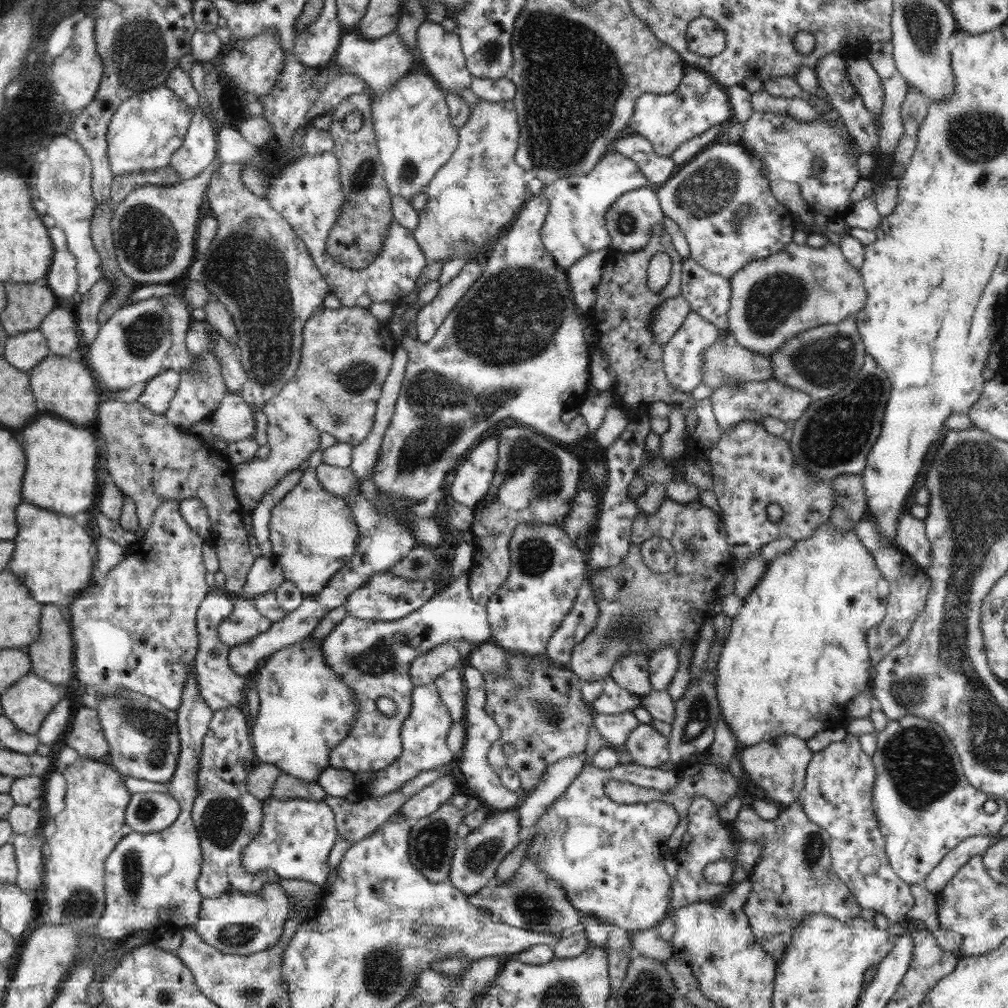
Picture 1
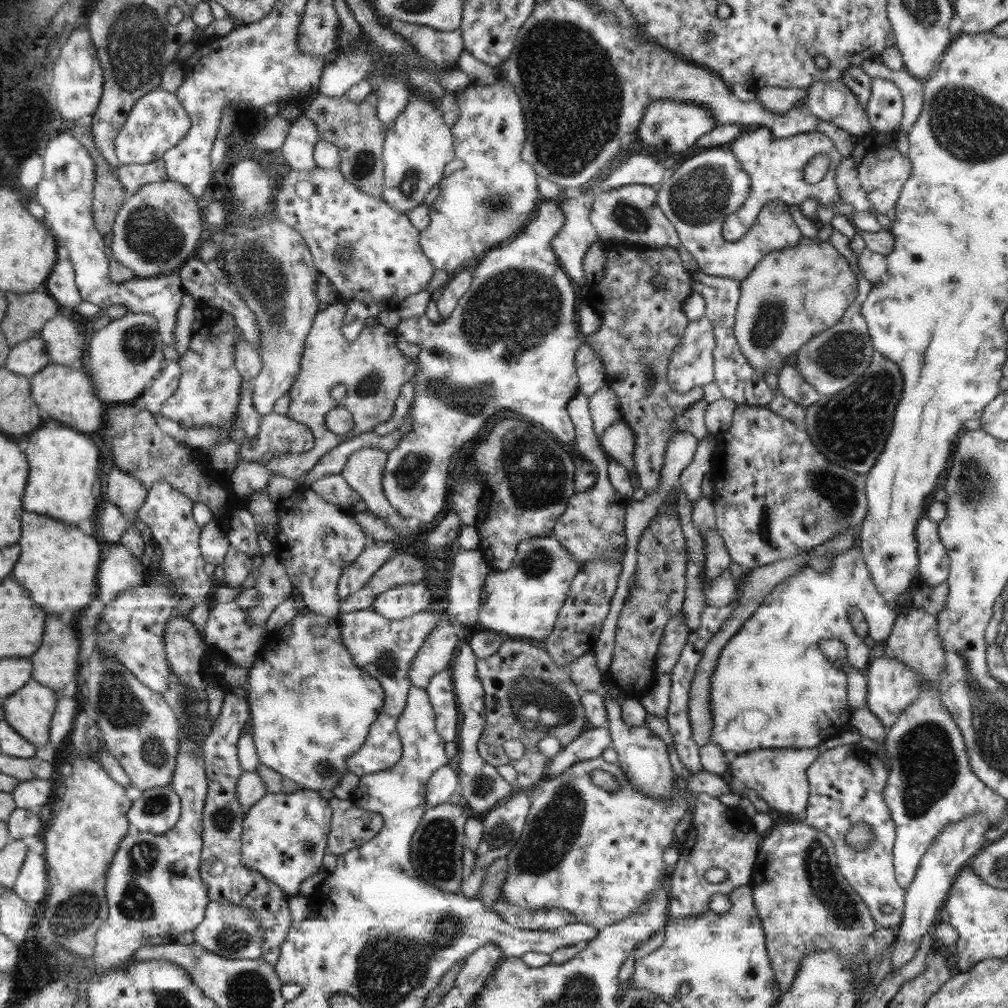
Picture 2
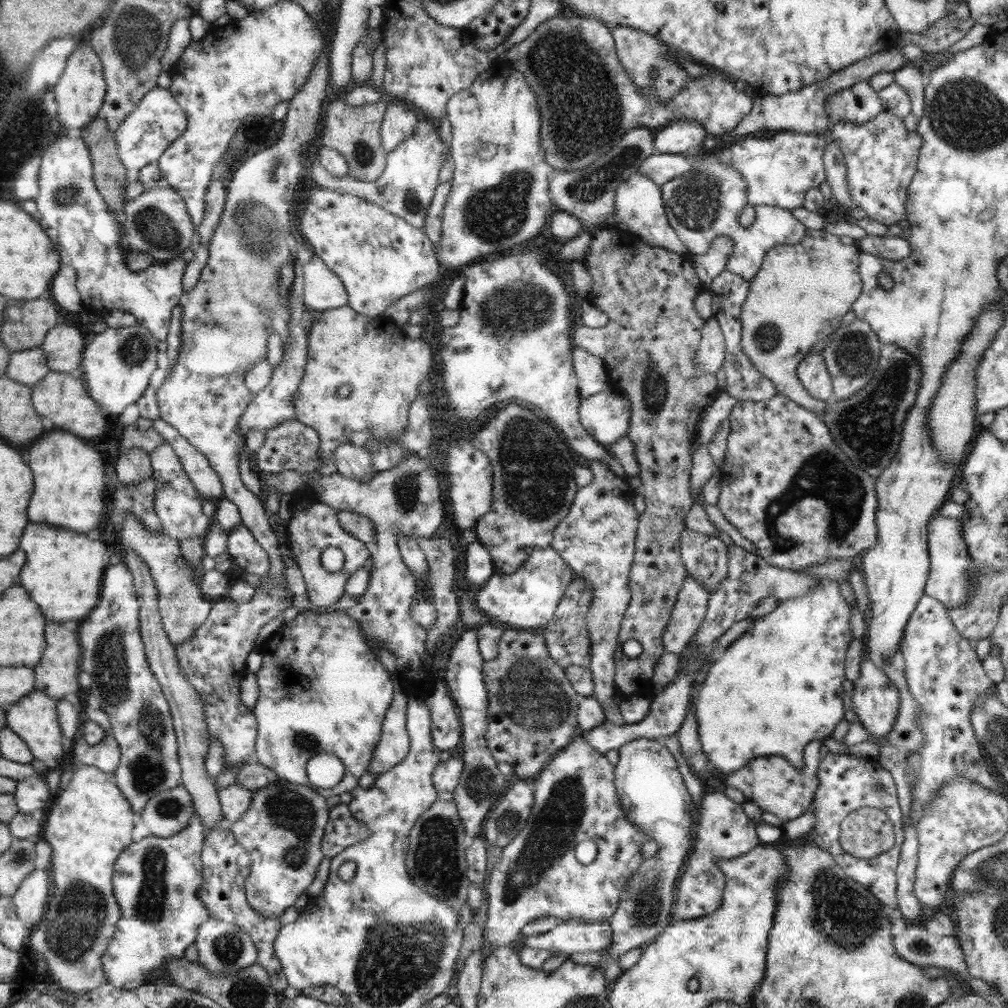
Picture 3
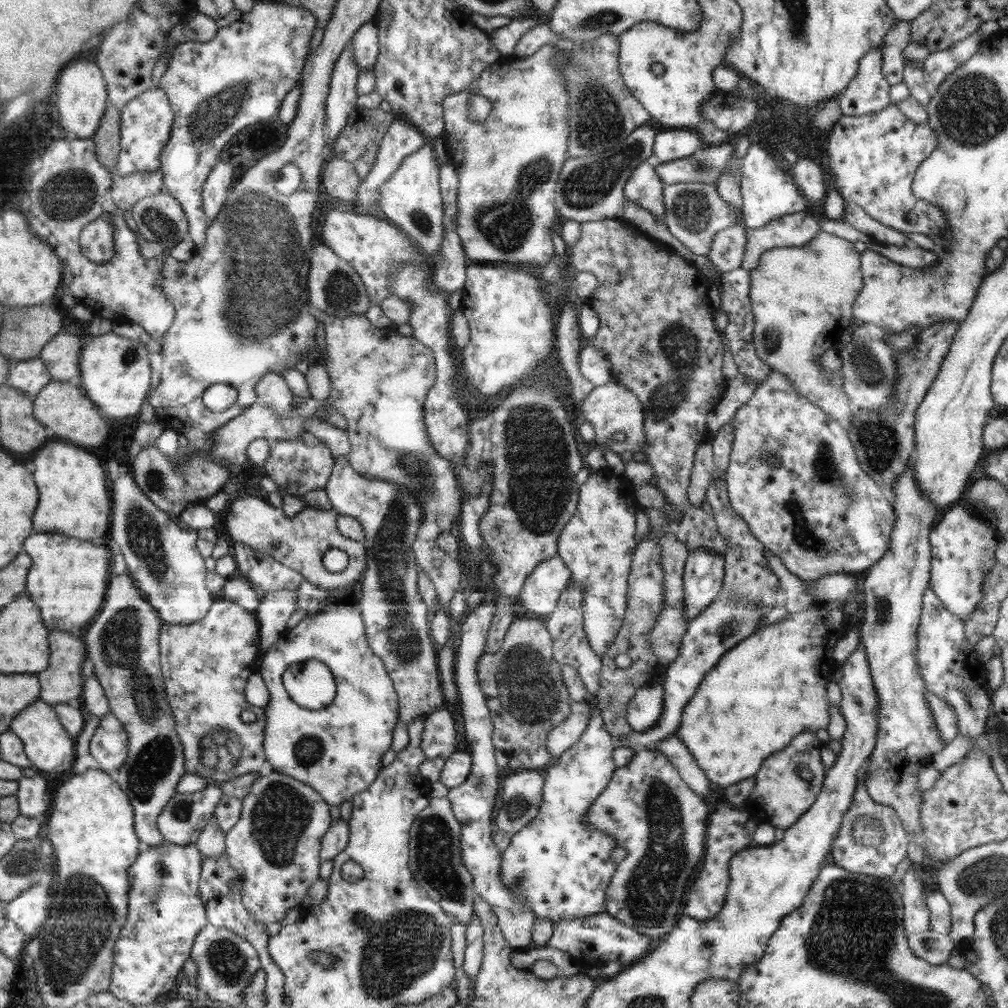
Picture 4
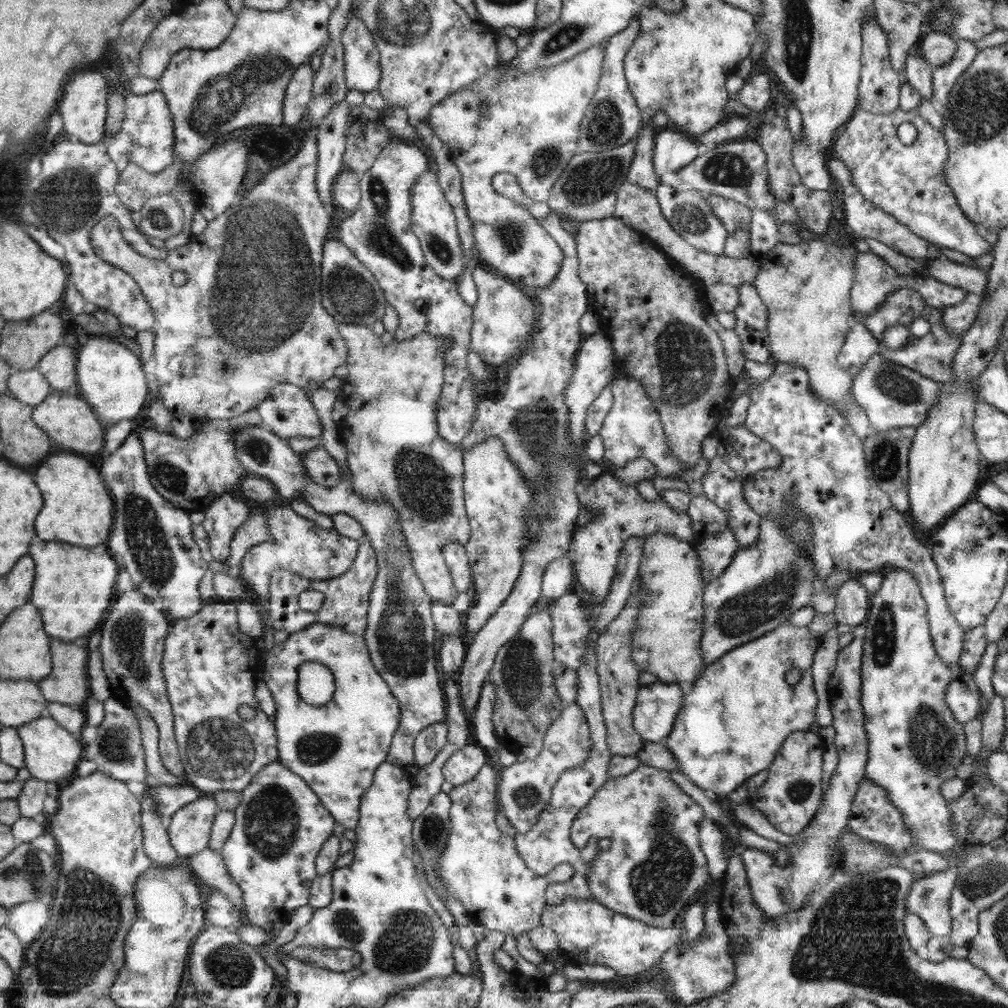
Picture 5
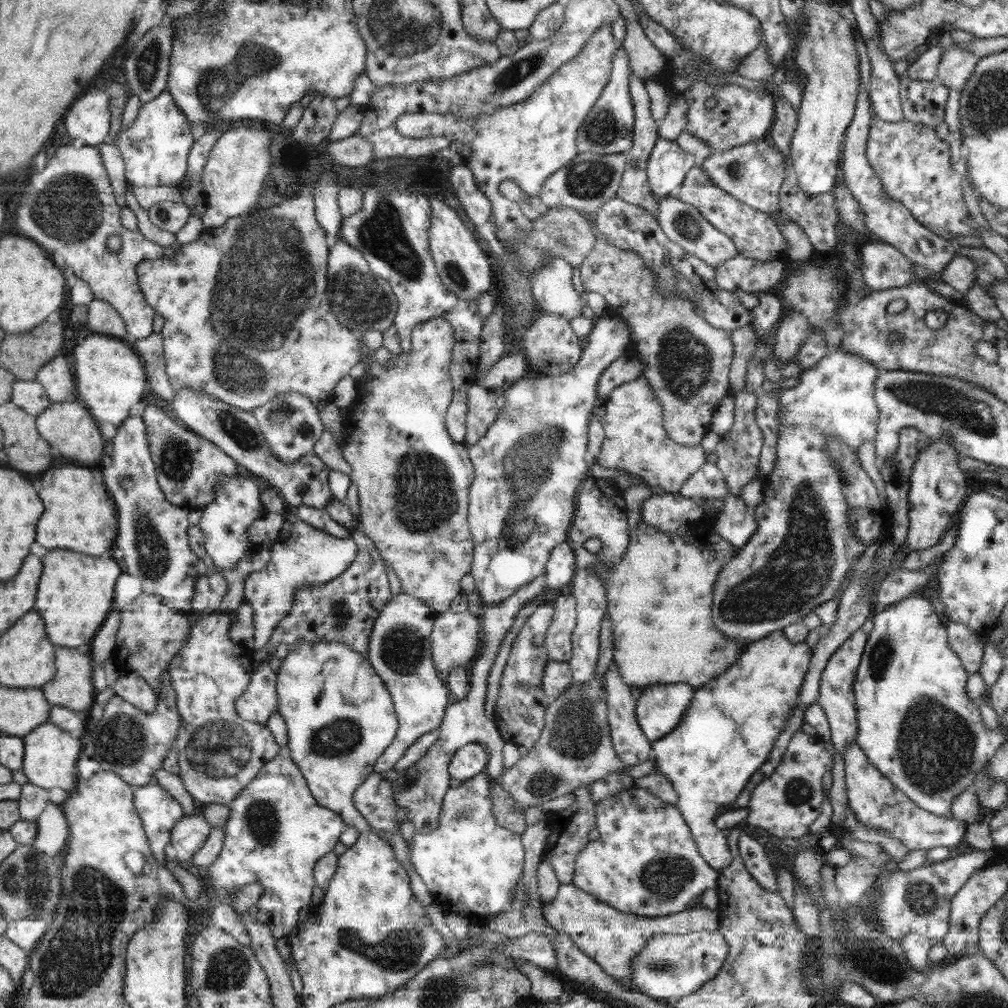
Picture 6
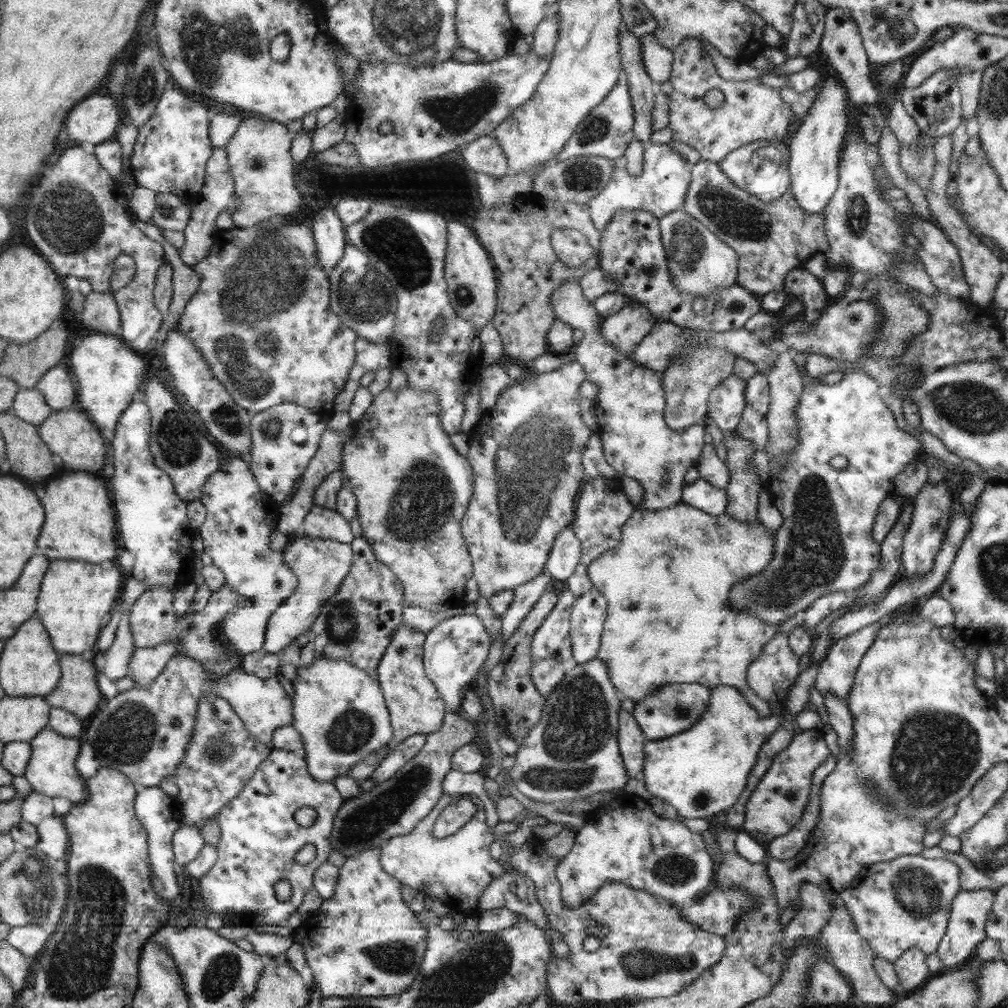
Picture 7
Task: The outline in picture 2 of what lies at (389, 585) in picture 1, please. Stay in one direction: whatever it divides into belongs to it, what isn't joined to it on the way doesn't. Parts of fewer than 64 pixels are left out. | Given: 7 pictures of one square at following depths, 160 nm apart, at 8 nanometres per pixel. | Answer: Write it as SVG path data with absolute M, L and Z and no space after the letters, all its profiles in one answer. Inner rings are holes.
M424 582L403 584L381 592L371 608L387 620L402 620L422 612L434 597Z

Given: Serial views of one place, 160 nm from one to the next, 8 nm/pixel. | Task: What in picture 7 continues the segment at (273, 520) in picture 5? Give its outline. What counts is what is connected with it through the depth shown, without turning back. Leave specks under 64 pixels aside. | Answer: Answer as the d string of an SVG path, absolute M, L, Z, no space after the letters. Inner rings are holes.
M294 533L288 537L289 541L283 550L283 561L296 575L298 584L296 590L272 612L272 616L268 619L263 644L263 649L267 653L286 649L296 637L310 630L325 602L338 592L352 564L353 550L350 544L314 538L306 533L303 535Z

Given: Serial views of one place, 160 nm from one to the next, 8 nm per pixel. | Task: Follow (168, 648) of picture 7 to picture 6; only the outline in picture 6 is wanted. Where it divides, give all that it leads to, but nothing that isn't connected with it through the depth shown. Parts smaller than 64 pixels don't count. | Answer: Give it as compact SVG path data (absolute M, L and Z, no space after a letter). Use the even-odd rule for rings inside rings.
M122 671L112 688L116 696L134 704L142 712L155 711L157 694L139 674Z

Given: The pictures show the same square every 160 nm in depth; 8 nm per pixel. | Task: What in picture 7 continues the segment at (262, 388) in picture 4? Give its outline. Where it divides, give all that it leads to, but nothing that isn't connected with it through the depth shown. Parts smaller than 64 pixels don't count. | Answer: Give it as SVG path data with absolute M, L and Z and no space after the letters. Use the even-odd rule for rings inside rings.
M293 402L277 404L275 407L251 415L249 469L262 492L278 505L282 505L292 496L299 476L307 470L311 458L320 446L326 428L326 421L322 415ZM297 427L306 429L308 435L306 442L302 444L292 440L292 430Z

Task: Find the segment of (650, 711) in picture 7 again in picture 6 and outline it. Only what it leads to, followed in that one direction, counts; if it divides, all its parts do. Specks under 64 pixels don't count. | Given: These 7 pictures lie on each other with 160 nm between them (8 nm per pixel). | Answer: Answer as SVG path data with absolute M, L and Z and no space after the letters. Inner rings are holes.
M684 683L648 685L635 703L636 718L652 743L674 730L691 703L695 687Z

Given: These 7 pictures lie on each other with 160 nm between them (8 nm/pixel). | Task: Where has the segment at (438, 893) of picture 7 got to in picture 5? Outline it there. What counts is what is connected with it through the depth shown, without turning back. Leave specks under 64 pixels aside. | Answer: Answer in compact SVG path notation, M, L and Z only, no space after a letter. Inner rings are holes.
M484 763L474 779L458 786L458 788L452 788L448 794L451 800L449 818L452 830L448 836L448 843L444 845L442 853L438 855L435 873L445 884L447 891L462 903L473 923L516 937L523 932L529 933L541 924L540 915L542 915L544 906L547 905L545 903L545 890L548 886L548 880L537 875L524 864L520 853L516 851L514 838L502 834L496 825L495 817L500 810L496 797L497 780L498 772Z

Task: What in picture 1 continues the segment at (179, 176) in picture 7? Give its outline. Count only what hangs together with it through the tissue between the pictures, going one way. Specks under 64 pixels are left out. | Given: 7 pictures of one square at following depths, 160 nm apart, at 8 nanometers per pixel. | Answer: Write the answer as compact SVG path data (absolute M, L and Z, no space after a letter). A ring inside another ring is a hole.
M166 86L151 88L124 100L112 115L106 135L113 176L168 167L171 156L182 146L194 115L195 110Z

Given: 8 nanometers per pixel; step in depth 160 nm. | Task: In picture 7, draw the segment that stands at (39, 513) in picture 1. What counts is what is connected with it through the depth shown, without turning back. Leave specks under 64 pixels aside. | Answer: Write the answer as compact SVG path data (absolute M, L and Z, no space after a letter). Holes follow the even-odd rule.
M52 559L42 579L42 588L38 596L38 620L44 624L53 647L60 652L81 655L84 650L96 649L98 632L108 624L111 612L120 600L122 591L122 574L119 566L94 564L74 559Z

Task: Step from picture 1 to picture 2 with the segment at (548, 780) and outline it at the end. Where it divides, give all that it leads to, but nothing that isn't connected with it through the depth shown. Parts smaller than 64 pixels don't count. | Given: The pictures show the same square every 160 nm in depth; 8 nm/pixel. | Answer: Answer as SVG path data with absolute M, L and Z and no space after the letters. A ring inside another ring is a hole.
M589 726L580 736L577 736L568 746L561 748L556 756L549 760L546 778L552 779L562 775L573 764L581 760L598 758L611 746L611 736L608 726Z

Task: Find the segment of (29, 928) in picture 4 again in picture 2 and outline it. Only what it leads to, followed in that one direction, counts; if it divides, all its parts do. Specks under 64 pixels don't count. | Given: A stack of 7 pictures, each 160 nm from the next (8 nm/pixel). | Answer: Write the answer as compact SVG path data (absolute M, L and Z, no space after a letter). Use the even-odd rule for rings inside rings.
M29 851L22 863L13 891L31 906L33 911L48 890L47 866L43 855Z

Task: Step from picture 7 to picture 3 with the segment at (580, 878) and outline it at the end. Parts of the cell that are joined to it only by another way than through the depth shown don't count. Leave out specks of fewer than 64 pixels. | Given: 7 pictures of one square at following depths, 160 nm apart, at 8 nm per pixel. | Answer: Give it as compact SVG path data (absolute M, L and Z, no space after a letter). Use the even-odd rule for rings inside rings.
M636 739L623 744L617 751L619 752L619 761L614 767L614 788L616 788L616 798L620 802L620 808L632 824L636 824L637 827L649 834L652 841L658 844L659 851L654 857L643 860L639 869L628 879L622 891L618 909L607 923L612 929L611 945L605 952L600 952L598 963L617 962L619 956L628 950L643 948L673 921L671 911L674 904L674 888L676 888L674 882L676 882L675 878L678 878L680 865L685 863L688 854L692 852L695 826L691 828L690 825L696 825L697 820L692 823L691 811L694 807L699 807L693 804L691 795L684 785L684 779L678 771L675 757L668 748L655 740Z

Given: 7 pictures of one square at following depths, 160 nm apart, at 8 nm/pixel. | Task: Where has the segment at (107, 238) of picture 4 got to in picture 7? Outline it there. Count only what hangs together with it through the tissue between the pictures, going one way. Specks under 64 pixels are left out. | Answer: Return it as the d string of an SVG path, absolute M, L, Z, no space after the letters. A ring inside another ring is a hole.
M268 219L256 222L250 227L220 229L214 232L213 237L215 241L208 256L191 266L199 274L200 284L191 300L188 300L188 304L184 306L184 316L178 326L180 333L192 339L192 343L197 346L197 349L204 355L204 359L208 361L208 365L212 367L214 377L222 383L226 392L232 395L234 402L245 408L251 415L275 407L277 404L293 402L301 407L309 408L313 413L320 414L326 419L333 411L335 396L344 388L350 370L353 368L356 354L355 341L358 335L352 331L352 328L344 325L343 321L330 309L331 284L327 278L327 272L320 266L312 230L304 226L302 222L292 221L286 222L283 226L276 226Z

